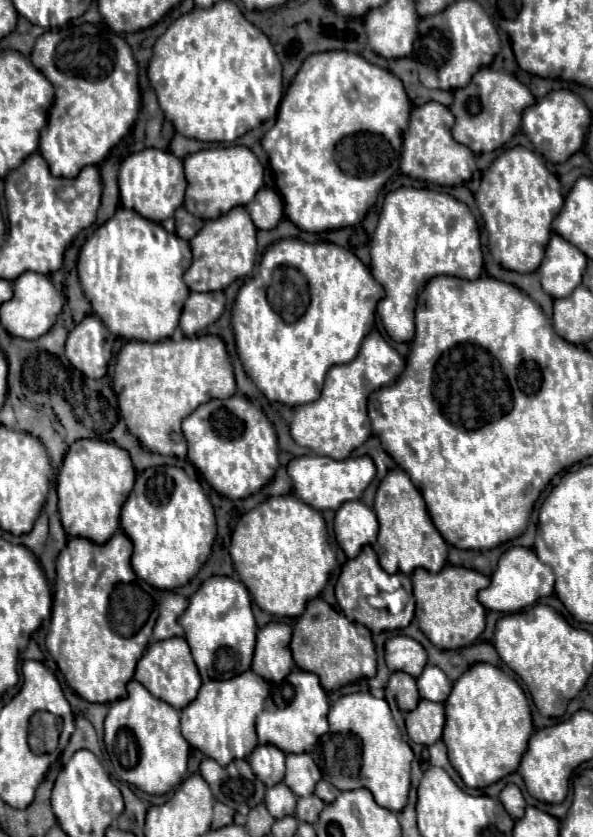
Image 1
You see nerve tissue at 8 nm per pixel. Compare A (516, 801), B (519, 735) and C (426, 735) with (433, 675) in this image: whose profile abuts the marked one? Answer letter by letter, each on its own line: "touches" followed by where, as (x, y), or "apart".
A: apart
B: touches (449, 693)
C: touches (432, 700)

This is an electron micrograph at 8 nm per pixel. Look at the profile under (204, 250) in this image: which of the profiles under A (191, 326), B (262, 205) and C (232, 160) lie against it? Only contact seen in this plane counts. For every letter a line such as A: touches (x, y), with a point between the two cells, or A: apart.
A: touches (207, 291)
B: touches (250, 218)
C: touches (225, 213)

